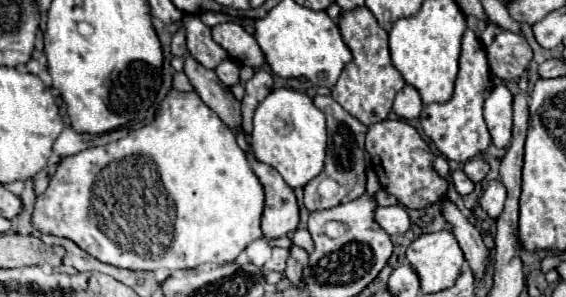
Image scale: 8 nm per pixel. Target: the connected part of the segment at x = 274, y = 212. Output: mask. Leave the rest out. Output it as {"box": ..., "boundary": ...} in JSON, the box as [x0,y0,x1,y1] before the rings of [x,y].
{"box":[250,159,300,241],"boundary":[[[254,159],[250,167],[262,183],[266,195],[262,213],[262,237],[268,241],[296,231],[300,219],[294,191],[284,183],[274,167],[260,163],[258,159]]]}

